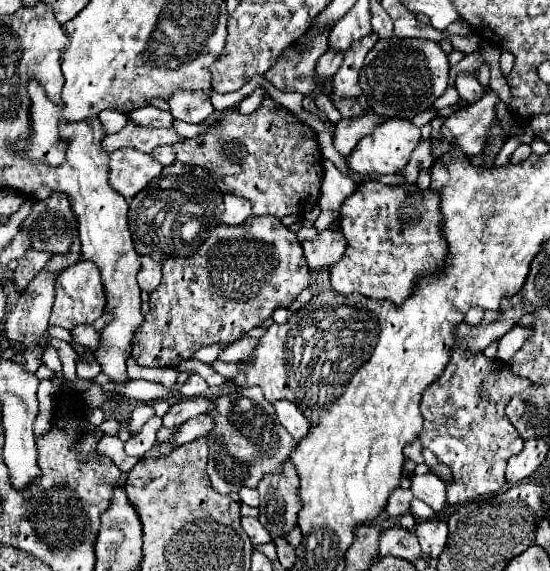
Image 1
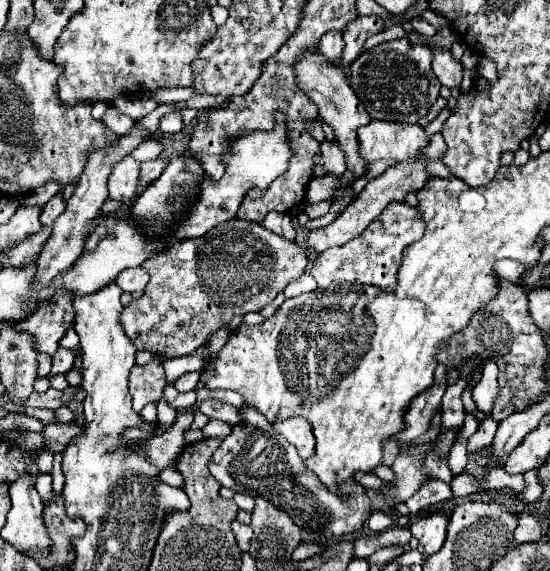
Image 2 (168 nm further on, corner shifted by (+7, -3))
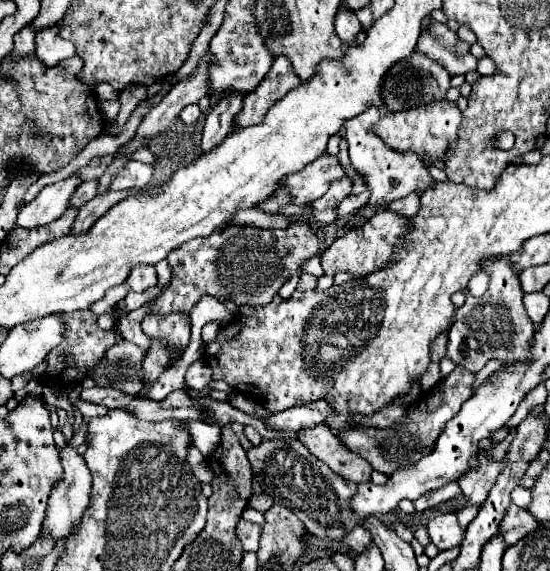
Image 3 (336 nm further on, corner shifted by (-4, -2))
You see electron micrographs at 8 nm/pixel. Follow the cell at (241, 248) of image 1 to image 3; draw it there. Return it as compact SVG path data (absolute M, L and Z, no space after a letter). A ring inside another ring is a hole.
M293 223L289 229L283 229L283 231L229 225L223 231L215 231L215 235L209 235L207 239L191 239L191 241L183 243L183 247L175 249L167 255L167 261L169 261L169 267L171 267L171 283L151 303L149 315L169 315L169 313L189 315L191 309L197 305L197 301L203 295L217 297L221 303L229 299L235 305L243 305L243 303L265 303L265 305L269 305L273 301L273 297L279 293L279 289L293 275L301 275L305 261L315 257L317 253L319 253L317 235L311 231L309 225L301 225L301 223Z

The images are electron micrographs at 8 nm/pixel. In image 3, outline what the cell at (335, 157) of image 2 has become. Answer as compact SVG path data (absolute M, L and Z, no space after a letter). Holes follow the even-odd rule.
M323 155L315 159L315 163L309 163L303 171L297 171L295 175L283 179L279 187L287 187L291 191L293 203L303 205L319 199L335 179L347 177L345 169L339 163L337 155Z

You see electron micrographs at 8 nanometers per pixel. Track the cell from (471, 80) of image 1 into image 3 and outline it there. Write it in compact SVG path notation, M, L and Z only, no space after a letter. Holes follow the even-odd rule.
M433 21L421 31L417 51L443 65L451 75L465 75L477 69L477 59L469 51L469 43L461 41L445 23Z

